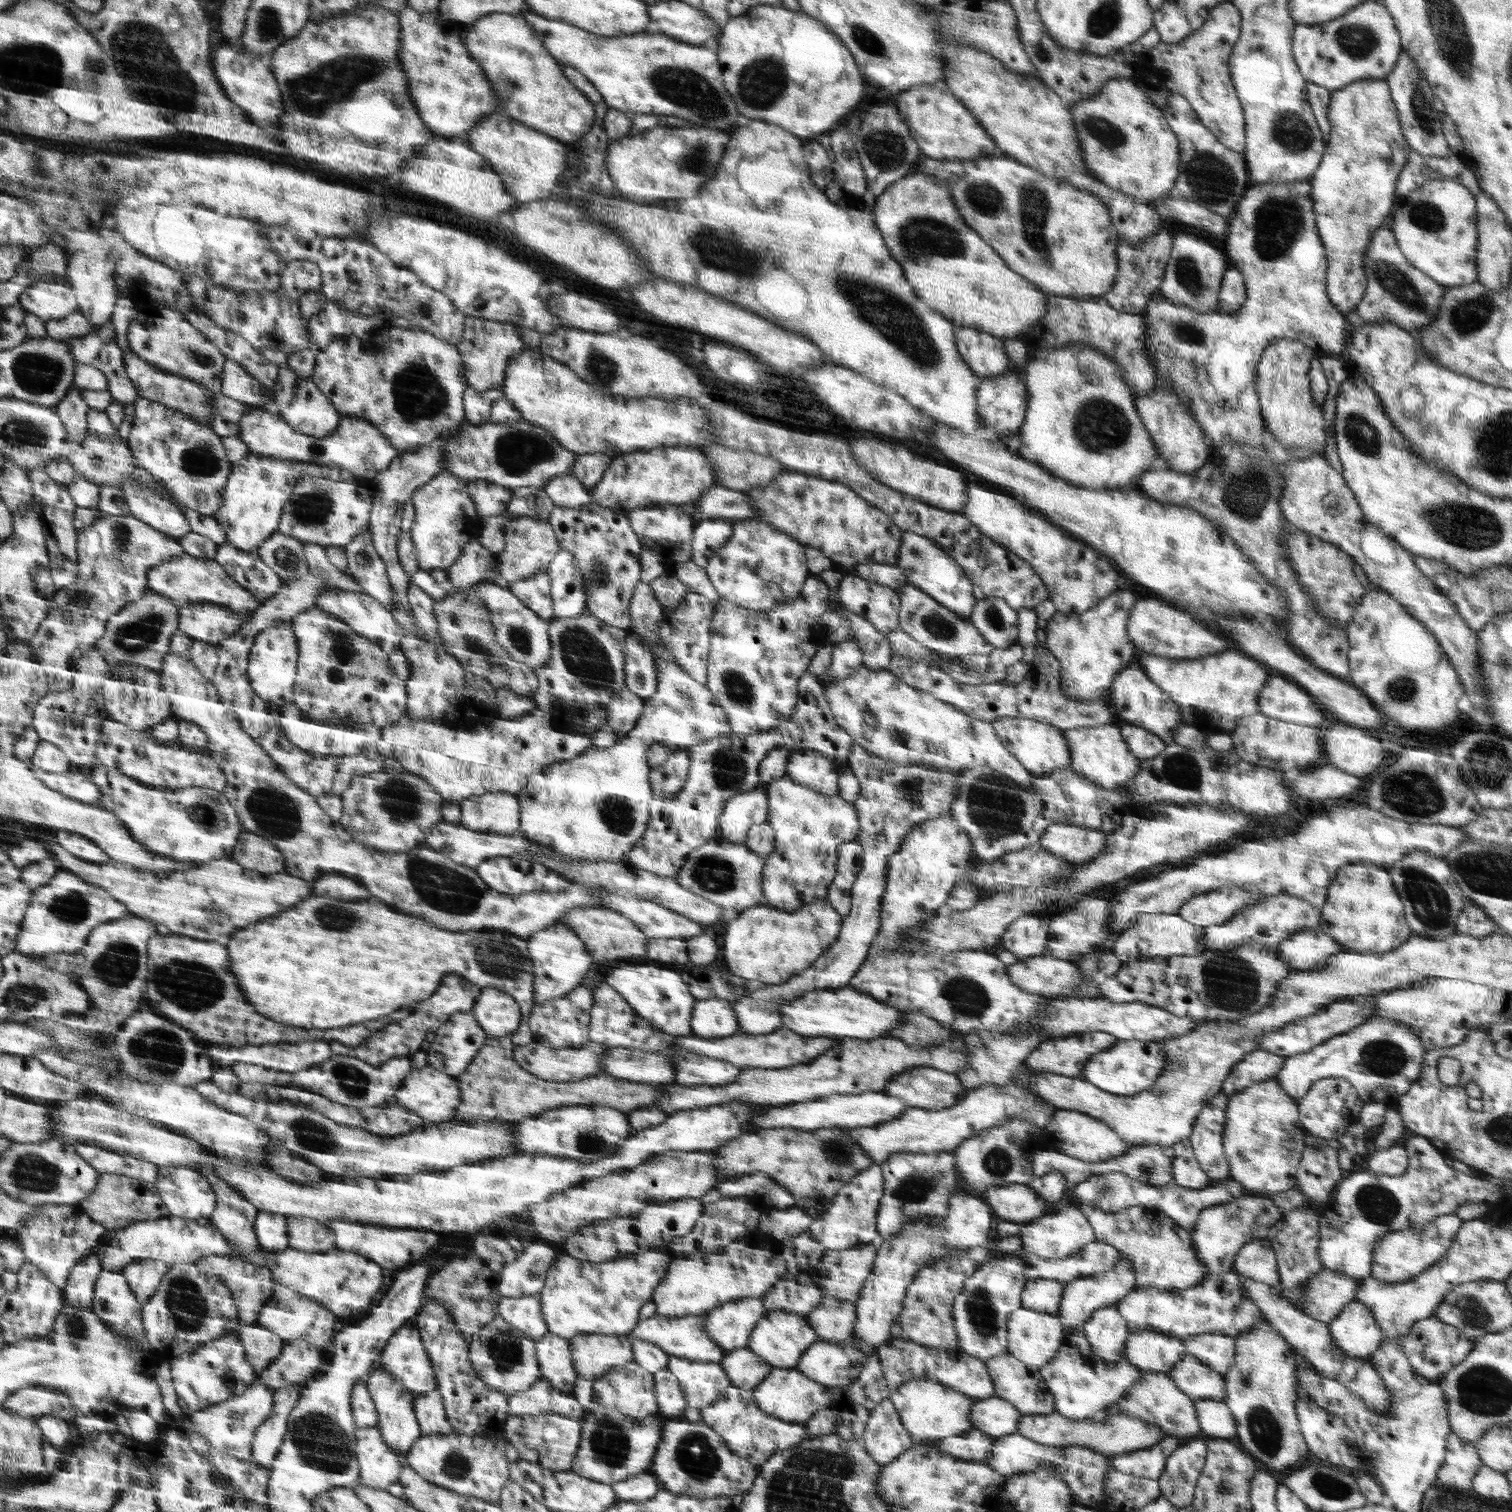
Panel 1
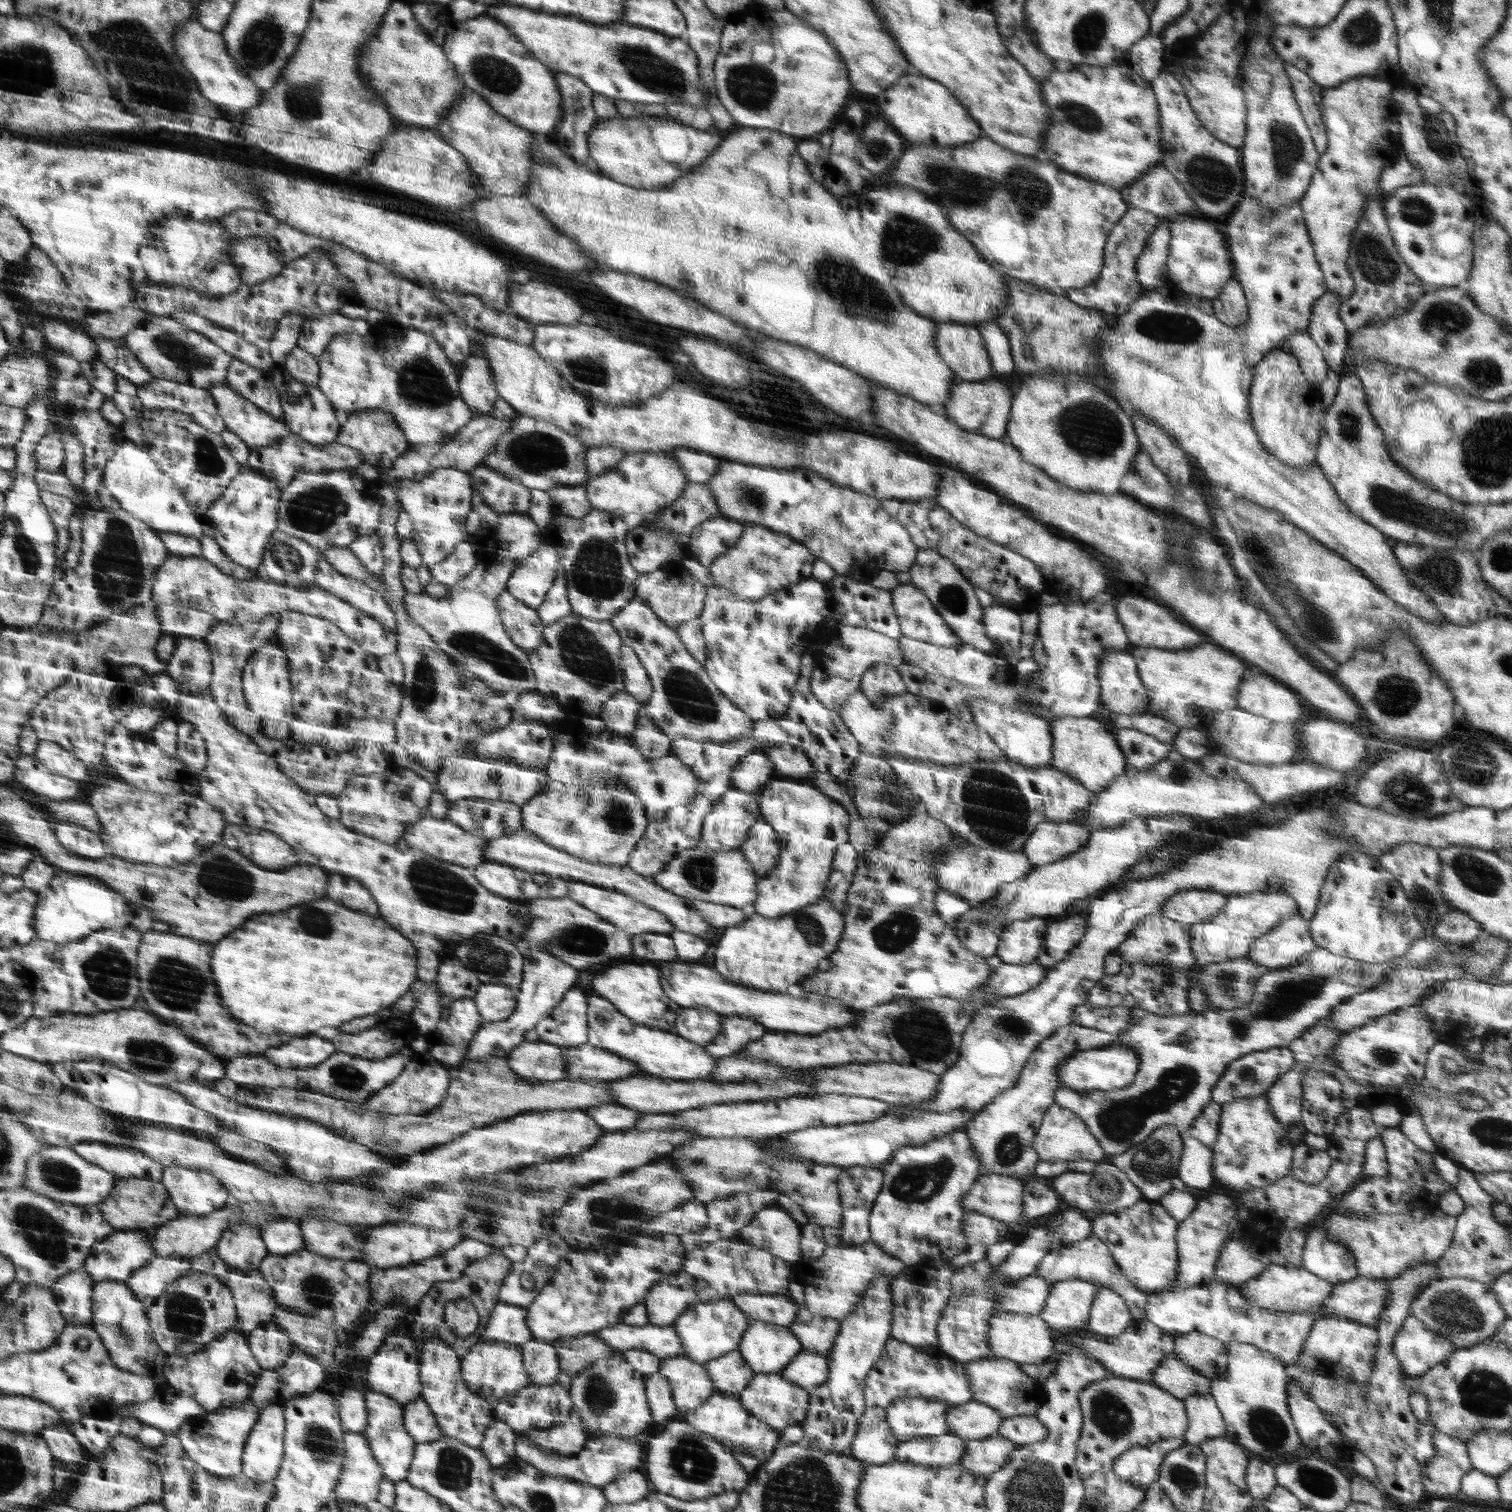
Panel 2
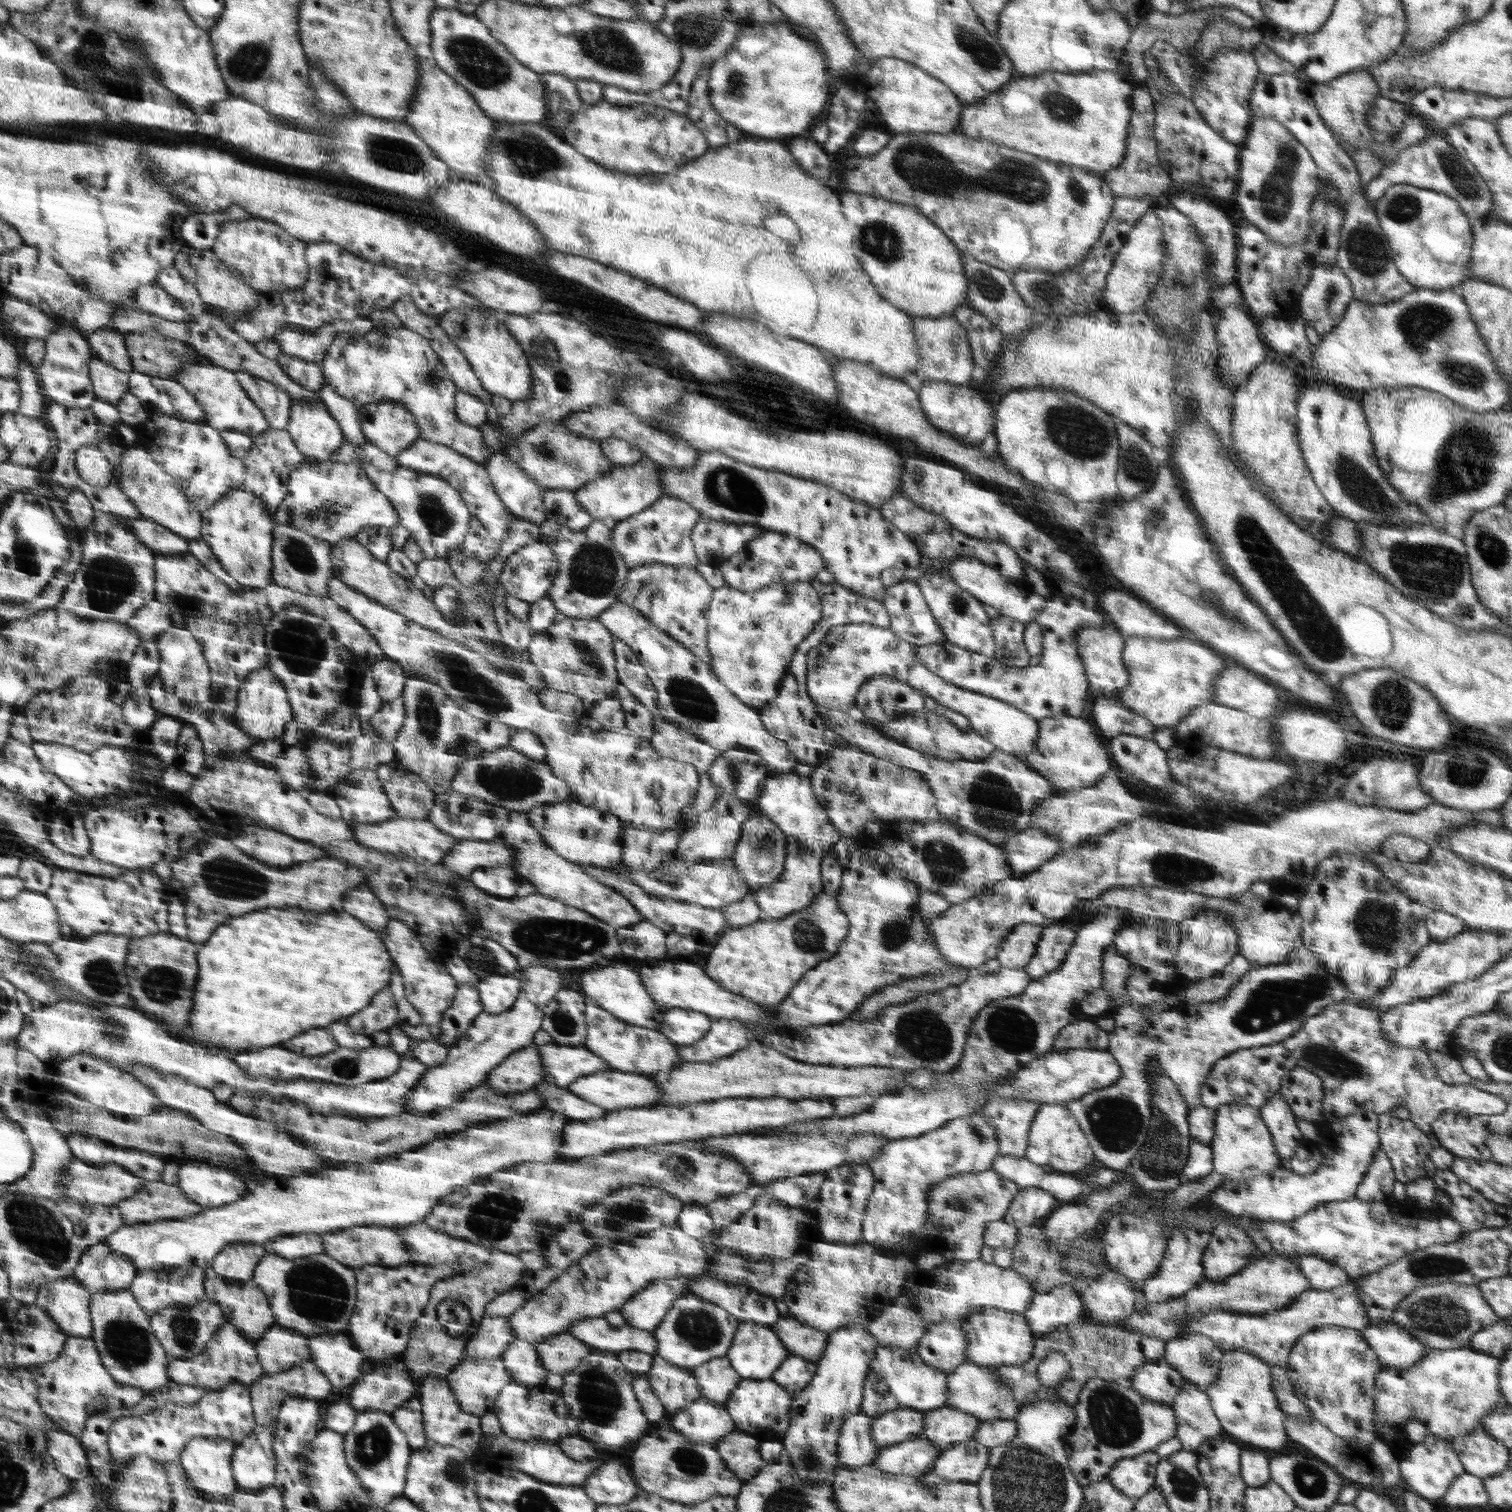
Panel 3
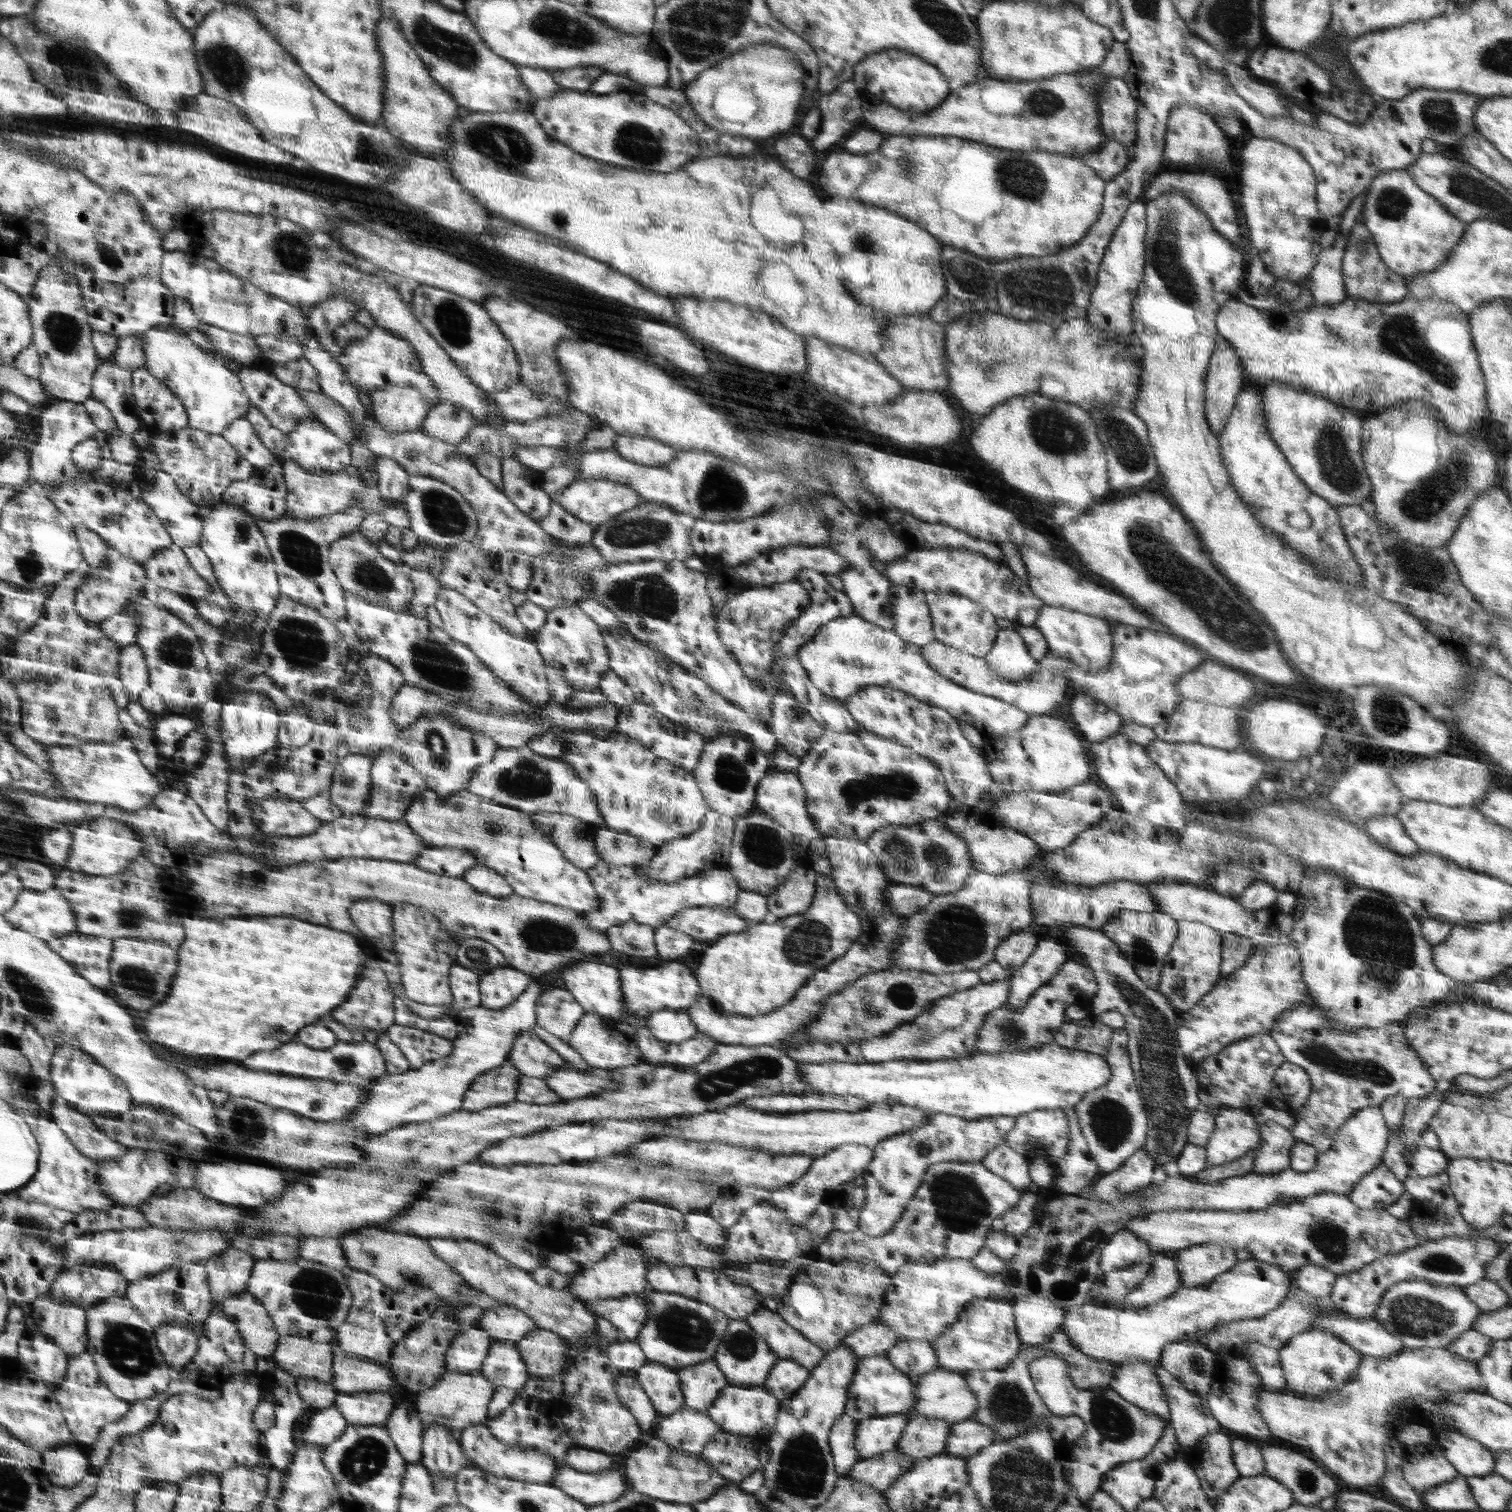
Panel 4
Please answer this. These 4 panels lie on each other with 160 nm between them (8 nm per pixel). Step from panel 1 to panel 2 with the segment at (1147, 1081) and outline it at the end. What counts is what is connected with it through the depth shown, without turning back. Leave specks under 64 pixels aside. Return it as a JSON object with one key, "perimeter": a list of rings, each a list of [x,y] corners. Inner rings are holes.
{"perimeter":[[[1115,1043],[1113,1046],[1074,1052],[1062,1066],[1055,1068],[1055,1077],[1059,1080],[1059,1086],[1067,1086],[1073,1090],[1107,1091],[1128,1086],[1135,1077],[1138,1067],[1137,1054],[1129,1046]]]}

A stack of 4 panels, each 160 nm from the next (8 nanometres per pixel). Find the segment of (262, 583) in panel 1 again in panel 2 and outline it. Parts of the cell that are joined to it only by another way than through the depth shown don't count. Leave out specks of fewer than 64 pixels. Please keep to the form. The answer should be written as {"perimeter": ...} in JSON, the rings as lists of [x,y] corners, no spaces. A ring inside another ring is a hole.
{"perimeter":[[[202,535],[198,538],[202,542],[202,556],[216,565],[216,568],[221,569],[228,576],[236,579],[248,580],[261,578],[260,569],[258,568],[244,568],[230,560],[224,551],[212,540],[210,537]]]}

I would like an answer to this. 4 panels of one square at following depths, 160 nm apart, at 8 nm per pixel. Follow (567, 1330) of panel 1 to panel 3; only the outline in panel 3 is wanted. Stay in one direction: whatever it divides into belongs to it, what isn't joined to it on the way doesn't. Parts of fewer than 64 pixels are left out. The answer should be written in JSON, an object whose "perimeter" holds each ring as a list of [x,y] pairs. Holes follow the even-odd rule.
{"perimeter":[[[678,1226],[660,1228],[628,1244],[623,1242],[594,1248],[584,1259],[572,1263],[539,1295],[529,1298],[508,1315],[507,1321],[516,1339],[536,1344],[544,1338],[566,1333],[580,1319],[603,1317],[620,1310],[627,1300],[660,1279],[698,1276],[708,1269],[708,1263],[710,1255],[704,1240],[688,1236]]]}

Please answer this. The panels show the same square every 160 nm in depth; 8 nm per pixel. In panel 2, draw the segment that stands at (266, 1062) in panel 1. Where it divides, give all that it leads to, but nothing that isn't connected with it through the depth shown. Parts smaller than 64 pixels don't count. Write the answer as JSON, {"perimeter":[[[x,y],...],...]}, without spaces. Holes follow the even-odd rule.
{"perimeter":[[[308,1036],[308,1038],[294,1038],[282,1046],[268,1048],[264,1056],[272,1060],[272,1064],[278,1064],[282,1068],[304,1068],[324,1062],[334,1052],[334,1046],[320,1038],[320,1036]]]}

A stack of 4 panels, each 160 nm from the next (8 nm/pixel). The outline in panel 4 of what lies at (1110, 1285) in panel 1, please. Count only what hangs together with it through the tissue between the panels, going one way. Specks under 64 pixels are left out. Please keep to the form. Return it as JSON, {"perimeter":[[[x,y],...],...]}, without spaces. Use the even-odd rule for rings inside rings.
{"perimeter":[[[1028,1296],[1013,1301],[1015,1327],[1023,1346],[1044,1345],[1061,1329],[1068,1309],[1042,1296]]]}

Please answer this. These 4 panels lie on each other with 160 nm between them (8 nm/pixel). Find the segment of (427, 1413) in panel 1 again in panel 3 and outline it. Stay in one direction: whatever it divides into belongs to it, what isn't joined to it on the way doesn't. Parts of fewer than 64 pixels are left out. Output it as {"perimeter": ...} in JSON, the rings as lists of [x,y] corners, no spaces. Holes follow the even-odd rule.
{"perimeter":[[[410,1399],[391,1413],[391,1417],[406,1438],[413,1452],[429,1445],[423,1428],[423,1409],[419,1399]]]}

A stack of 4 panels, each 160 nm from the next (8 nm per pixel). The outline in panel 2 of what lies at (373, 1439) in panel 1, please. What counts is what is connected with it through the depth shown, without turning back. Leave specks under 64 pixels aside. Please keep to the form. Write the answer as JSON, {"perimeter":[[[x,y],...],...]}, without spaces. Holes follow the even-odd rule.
{"perimeter":[[[346,1431],[343,1443],[346,1448],[343,1471],[340,1484],[334,1490],[334,1497],[341,1502],[358,1504],[377,1500],[379,1486],[386,1477],[368,1446],[367,1436],[363,1432]]]}

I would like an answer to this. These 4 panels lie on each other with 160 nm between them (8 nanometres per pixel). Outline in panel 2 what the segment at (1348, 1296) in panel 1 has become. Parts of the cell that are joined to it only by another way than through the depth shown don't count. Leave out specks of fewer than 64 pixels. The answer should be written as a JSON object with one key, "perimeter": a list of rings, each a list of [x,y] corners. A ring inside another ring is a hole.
{"perimeter":[[[1272,1263],[1260,1276],[1243,1282],[1238,1289],[1246,1300],[1251,1300],[1262,1308],[1282,1312],[1319,1313],[1335,1286],[1328,1280],[1312,1275],[1303,1267]]]}

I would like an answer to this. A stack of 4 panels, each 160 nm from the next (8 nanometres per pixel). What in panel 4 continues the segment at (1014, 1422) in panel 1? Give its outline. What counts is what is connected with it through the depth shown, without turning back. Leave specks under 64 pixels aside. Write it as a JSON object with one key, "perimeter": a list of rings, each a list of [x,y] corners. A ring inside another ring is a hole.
{"perimeter":[[[917,1414],[908,1422],[898,1446],[894,1449],[915,1458],[916,1461],[942,1454],[953,1424],[954,1422],[943,1418]]]}

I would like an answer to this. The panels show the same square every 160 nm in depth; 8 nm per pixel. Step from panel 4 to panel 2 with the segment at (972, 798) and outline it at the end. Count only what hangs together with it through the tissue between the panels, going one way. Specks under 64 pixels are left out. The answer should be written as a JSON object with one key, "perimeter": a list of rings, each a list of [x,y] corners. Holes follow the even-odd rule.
{"perimeter":[[[873,664],[863,675],[861,690],[874,704],[907,692],[901,674],[889,664]]]}

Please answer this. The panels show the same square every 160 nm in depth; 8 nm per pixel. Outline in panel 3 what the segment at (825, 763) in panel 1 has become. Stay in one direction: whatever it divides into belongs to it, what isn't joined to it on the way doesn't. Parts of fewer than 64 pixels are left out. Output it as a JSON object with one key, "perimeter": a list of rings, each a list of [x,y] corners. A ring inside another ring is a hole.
{"perimeter":[[[614,603],[608,610],[597,616],[604,625],[611,631],[616,639],[624,641],[630,645],[639,657],[639,660],[647,669],[647,675],[652,680],[659,693],[658,712],[662,720],[676,724],[678,728],[684,728],[688,732],[694,732],[695,736],[700,736],[704,742],[710,746],[718,748],[718,751],[728,751],[730,748],[746,748],[758,752],[759,756],[764,756],[763,760],[768,762],[772,770],[777,774],[792,772],[794,766],[798,764],[796,758],[788,752],[788,746],[782,740],[776,740],[772,734],[766,732],[762,726],[760,714],[744,704],[732,691],[729,691],[720,679],[712,672],[711,667],[696,658],[687,648],[684,648],[677,640],[662,632],[654,626],[639,610],[627,604]]]}

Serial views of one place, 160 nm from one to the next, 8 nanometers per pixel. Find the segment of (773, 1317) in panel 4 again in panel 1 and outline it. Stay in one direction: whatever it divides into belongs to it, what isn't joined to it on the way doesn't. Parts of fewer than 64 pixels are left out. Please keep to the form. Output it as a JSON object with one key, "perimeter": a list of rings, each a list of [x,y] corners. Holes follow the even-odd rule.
{"perimeter":[[[828,1296],[806,1317],[812,1329],[816,1330],[819,1341],[840,1343],[850,1340],[854,1334],[858,1308],[855,1302],[842,1302]]]}

